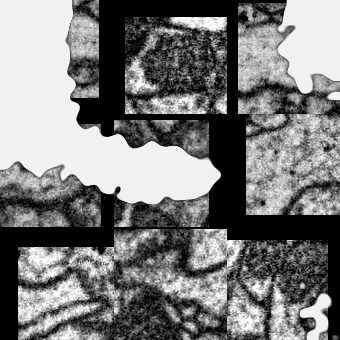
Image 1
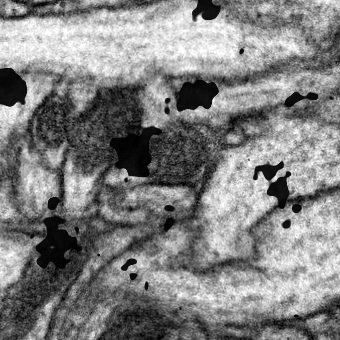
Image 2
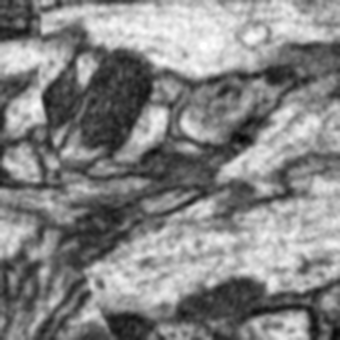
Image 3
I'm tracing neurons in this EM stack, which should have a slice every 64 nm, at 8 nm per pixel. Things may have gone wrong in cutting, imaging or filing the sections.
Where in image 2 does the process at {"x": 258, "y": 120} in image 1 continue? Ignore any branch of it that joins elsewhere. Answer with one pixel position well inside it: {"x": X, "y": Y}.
{"x": 252, "y": 125}

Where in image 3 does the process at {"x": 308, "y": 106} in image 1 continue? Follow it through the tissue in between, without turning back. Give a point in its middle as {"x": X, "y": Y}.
{"x": 87, "y": 65}

